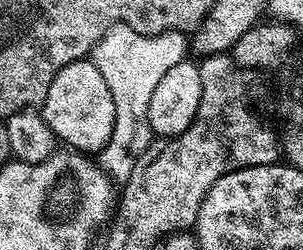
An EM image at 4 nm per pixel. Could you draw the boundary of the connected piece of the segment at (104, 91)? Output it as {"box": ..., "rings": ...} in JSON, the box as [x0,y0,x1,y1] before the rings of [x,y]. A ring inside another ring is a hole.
{"box":[42,59,114,154],"rings":[[[91,59],[76,60],[58,70],[42,105],[44,121],[54,130],[57,141],[64,140],[69,149],[85,154],[98,154],[110,142],[114,130],[114,98],[106,78],[98,74],[98,66]]]}

